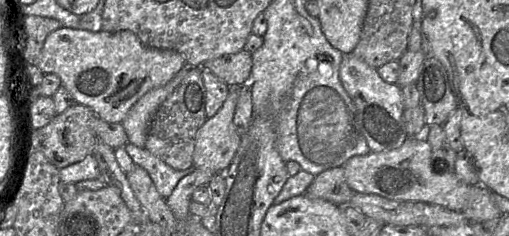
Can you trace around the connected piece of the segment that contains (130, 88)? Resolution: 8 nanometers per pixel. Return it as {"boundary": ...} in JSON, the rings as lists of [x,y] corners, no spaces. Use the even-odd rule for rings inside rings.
{"boundary":[[[60,27],[49,33],[37,58],[37,67],[44,74],[57,74],[62,86],[69,91],[76,103],[87,106],[99,118],[110,123],[122,122],[130,108],[144,94],[166,84],[185,64],[184,56],[177,51],[148,47],[128,30],[92,32],[68,27]]]}

